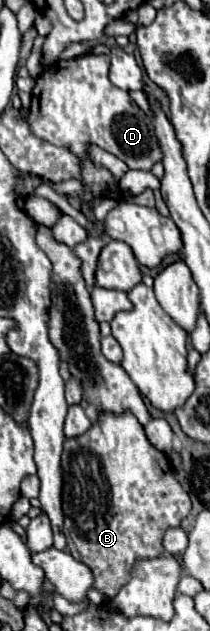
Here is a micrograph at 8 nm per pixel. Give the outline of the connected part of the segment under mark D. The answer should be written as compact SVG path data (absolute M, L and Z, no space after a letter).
M82 55L70 61L56 61L50 65L50 69L46 67L32 89L34 99L28 117L30 133L52 145L70 149L70 153L80 159L80 181L84 185L82 201L86 203L104 199L110 193L110 185L120 187L108 169L90 161L90 145L98 145L100 149L116 155L128 165L128 169L150 171L156 163L162 161L162 149L158 145L152 121L126 91L110 83L108 73L108 55Z

